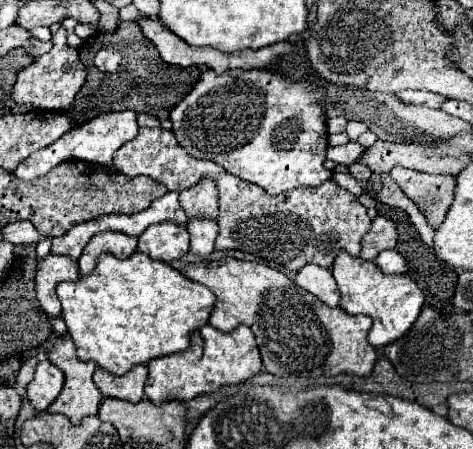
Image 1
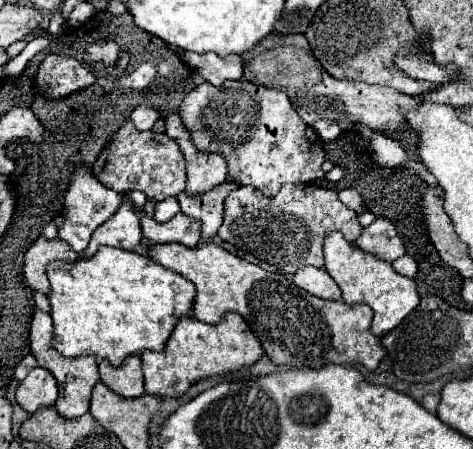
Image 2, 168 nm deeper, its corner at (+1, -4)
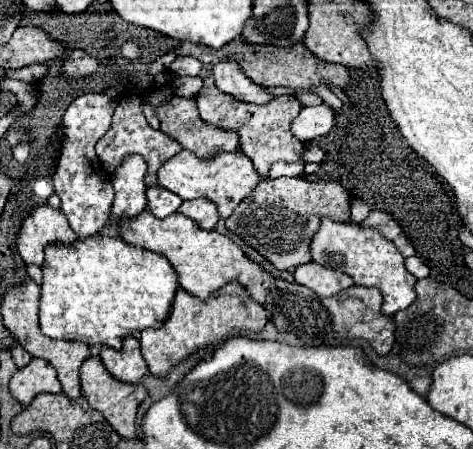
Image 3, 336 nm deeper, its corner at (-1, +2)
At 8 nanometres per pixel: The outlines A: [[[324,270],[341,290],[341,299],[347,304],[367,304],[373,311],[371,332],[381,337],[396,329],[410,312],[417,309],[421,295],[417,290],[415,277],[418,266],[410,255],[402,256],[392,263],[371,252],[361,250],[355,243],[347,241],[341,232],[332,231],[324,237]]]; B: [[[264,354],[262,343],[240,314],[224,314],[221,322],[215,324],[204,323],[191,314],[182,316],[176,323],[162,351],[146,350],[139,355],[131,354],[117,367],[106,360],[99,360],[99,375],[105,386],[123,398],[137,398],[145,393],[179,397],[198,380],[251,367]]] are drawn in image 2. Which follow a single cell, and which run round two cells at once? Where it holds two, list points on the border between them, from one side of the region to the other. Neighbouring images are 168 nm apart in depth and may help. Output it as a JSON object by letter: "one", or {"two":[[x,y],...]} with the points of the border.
{"A":{"two":[[391,263],[399,273],[414,279]]},"B":{"two":[[139,355],[143,374],[145,392]]}}

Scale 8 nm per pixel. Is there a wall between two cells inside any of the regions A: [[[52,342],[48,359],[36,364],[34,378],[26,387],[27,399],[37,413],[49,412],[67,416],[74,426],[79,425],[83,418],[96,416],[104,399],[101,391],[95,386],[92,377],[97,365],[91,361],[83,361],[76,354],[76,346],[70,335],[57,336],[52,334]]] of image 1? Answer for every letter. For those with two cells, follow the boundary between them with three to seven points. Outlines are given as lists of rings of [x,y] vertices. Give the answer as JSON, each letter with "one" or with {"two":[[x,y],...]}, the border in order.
{"A":{"two":[[47,359],[50,359],[64,373],[64,382],[58,396],[46,408],[46,411]]}}

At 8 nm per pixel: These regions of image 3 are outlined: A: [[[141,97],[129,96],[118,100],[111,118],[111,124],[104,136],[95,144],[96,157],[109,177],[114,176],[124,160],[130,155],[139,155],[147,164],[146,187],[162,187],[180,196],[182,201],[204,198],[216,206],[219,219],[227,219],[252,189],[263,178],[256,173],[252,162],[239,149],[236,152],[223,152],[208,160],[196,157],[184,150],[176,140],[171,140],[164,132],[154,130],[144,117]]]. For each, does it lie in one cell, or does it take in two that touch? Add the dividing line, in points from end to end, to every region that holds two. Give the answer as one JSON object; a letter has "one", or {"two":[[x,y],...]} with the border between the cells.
{"A":{"two":[[182,148],[159,169],[159,186]]}}

